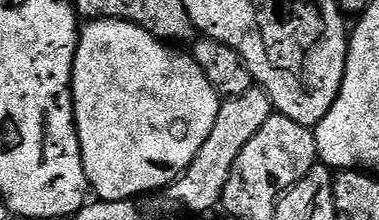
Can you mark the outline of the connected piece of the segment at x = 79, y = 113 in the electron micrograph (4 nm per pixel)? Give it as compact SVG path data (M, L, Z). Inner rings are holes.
M94 19L80 28L73 62L73 116L83 157L85 176L98 200L124 203L144 191L168 188L184 173L195 153L207 141L223 102L211 81L197 67L192 54L176 51L137 23L122 19Z

